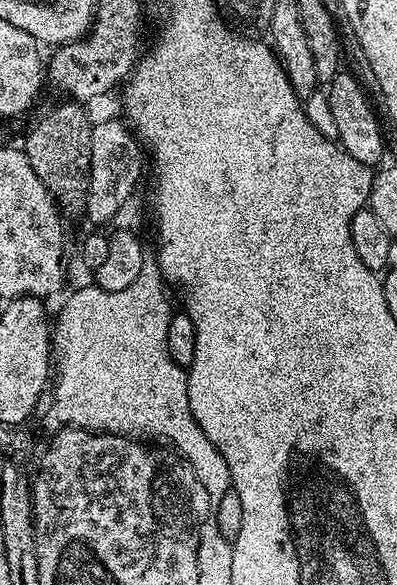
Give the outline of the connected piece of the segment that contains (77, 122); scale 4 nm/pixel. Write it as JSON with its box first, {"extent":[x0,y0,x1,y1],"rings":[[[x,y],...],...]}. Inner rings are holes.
{"extent":[22,102,93,217],"rings":[[[64,102],[57,108],[49,110],[45,116],[40,116],[32,124],[28,137],[22,143],[22,151],[34,166],[34,174],[46,186],[46,190],[56,201],[65,217],[84,216],[88,179],[90,178],[90,134],[93,121],[83,112],[76,102]]]}

